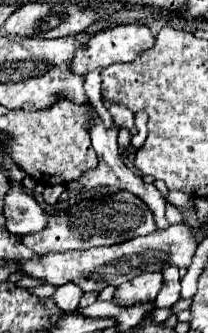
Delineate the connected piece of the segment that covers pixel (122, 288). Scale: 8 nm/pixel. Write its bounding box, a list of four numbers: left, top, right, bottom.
[114,272,162,304]

